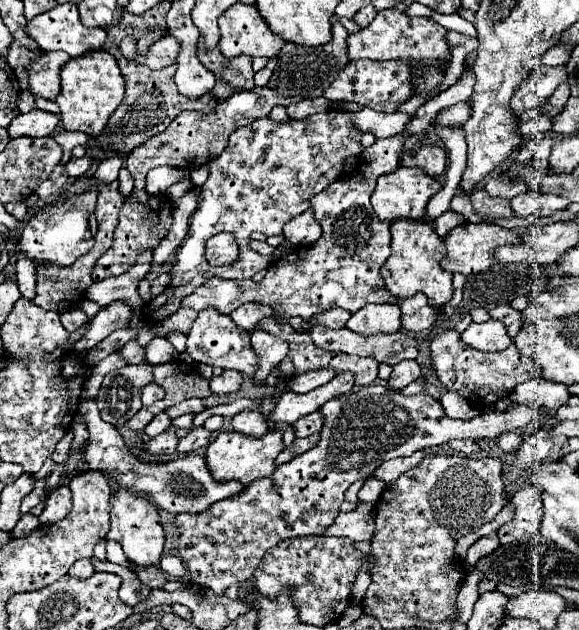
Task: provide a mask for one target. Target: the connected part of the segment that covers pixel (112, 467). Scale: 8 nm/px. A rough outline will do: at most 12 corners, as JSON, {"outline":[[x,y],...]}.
{"outline":[[94,401],[88,471],[146,495],[168,513],[202,513],[242,491],[216,485],[202,455],[146,463]]}

